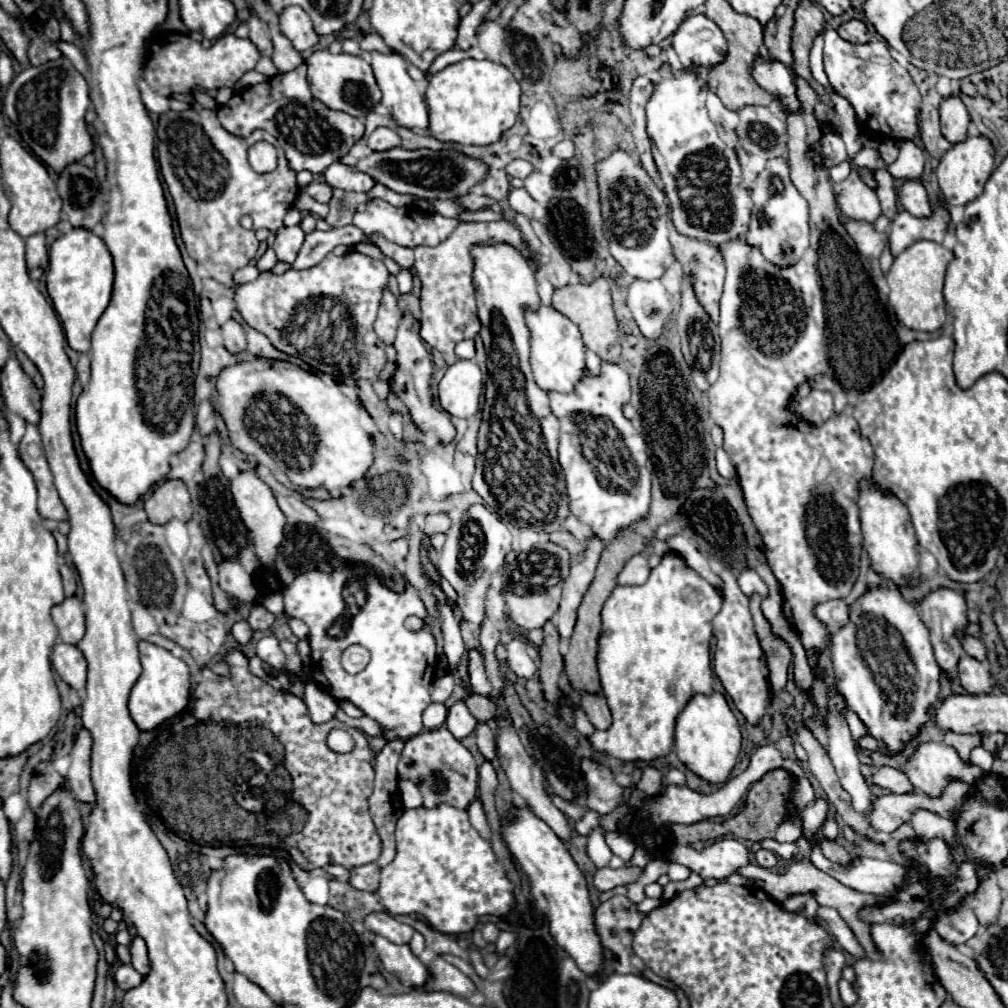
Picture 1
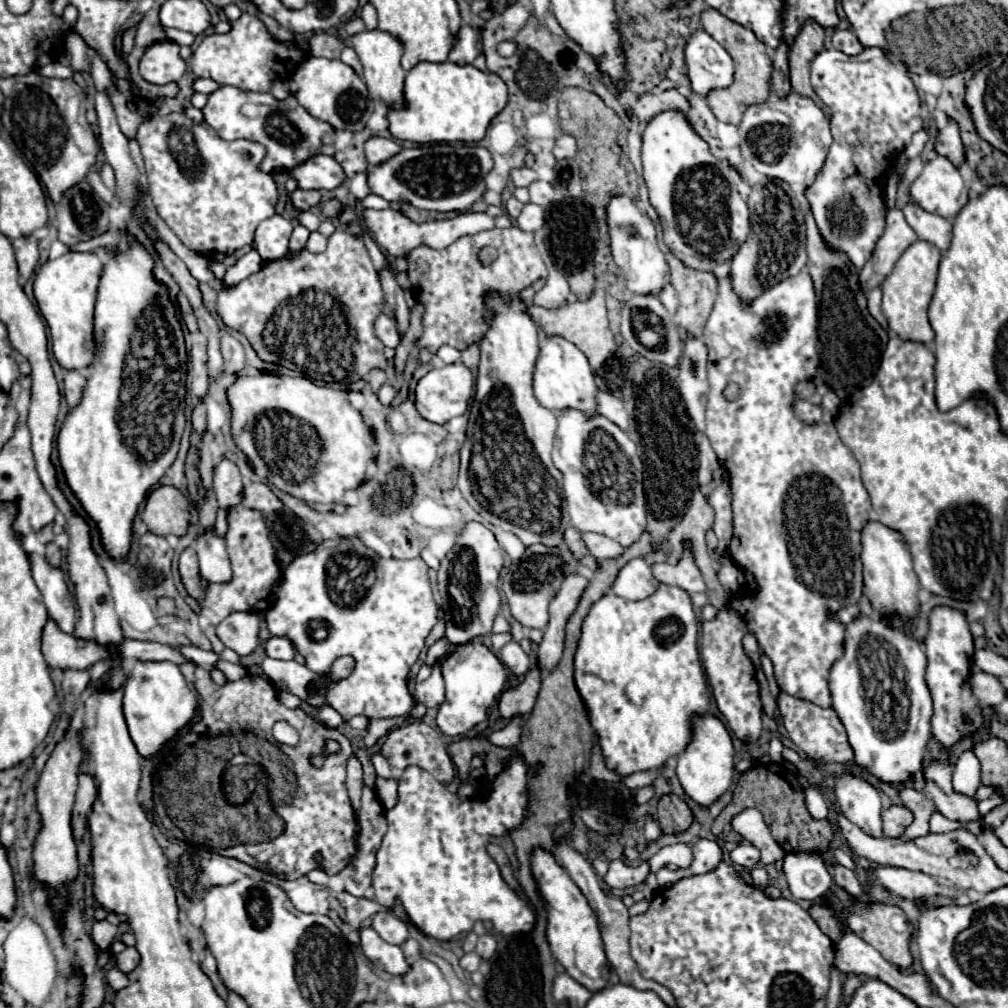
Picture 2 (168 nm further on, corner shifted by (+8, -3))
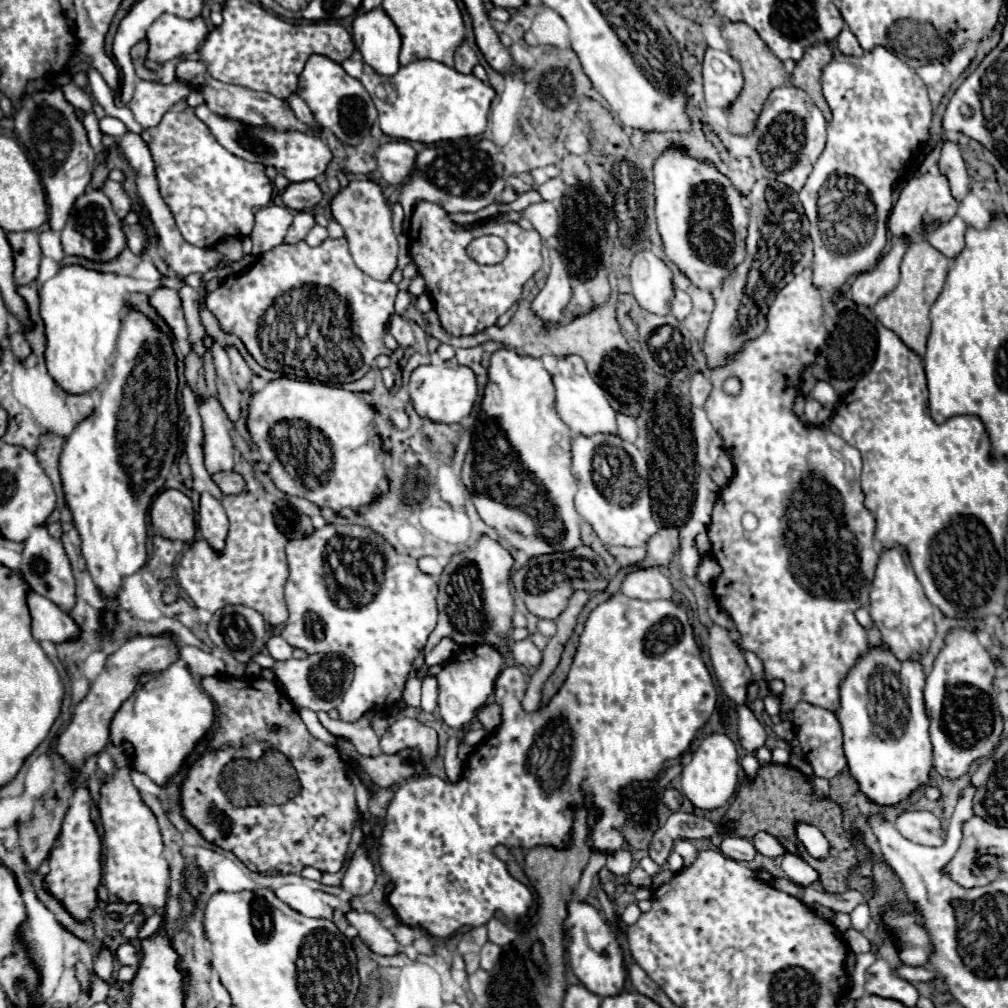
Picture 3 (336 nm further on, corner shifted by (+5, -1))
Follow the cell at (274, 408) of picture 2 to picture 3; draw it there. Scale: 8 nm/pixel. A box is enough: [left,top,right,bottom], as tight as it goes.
[246,376,384,510]

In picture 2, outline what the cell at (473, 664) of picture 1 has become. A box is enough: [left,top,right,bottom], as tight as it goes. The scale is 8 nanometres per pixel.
[437,642,507,736]

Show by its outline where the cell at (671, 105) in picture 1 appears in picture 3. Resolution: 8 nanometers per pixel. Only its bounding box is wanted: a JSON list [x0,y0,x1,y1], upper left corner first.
[654,146,748,292]

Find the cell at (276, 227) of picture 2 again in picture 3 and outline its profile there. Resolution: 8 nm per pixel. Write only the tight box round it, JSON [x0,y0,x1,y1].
[250,204,292,258]

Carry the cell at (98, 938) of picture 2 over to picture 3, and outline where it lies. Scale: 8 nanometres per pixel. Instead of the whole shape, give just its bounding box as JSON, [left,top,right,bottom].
[94,944,114,982]

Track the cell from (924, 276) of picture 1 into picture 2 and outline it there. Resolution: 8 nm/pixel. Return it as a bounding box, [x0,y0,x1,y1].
[881,240,941,346]

